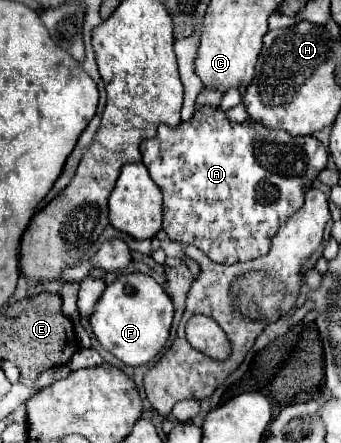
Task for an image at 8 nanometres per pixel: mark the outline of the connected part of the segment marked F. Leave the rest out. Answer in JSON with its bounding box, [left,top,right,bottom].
[90,273,174,365]

